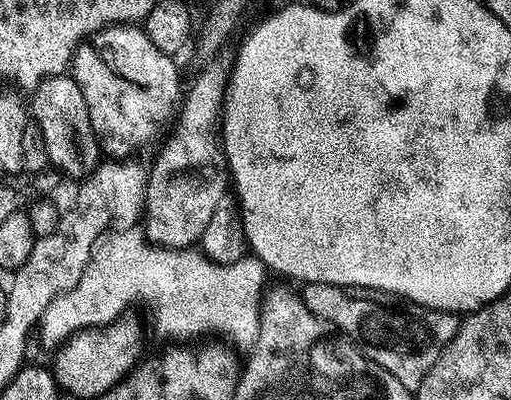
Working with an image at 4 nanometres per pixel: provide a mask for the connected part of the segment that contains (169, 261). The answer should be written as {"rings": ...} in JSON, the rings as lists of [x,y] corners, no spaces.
{"rings":[[[121,228],[106,234],[98,241],[79,283],[71,291],[59,295],[47,307],[39,322],[41,340],[45,343],[65,343],[80,330],[112,324],[124,314],[121,312],[128,305],[146,305],[153,309],[153,329],[161,337],[170,337],[173,341],[189,341],[192,337],[218,333],[231,344],[238,345],[242,351],[252,347],[259,335],[263,294],[266,292],[267,270],[262,261],[247,255],[230,265],[216,265],[196,248],[159,249],[150,245],[142,232],[133,233],[127,229],[119,229]]]}

